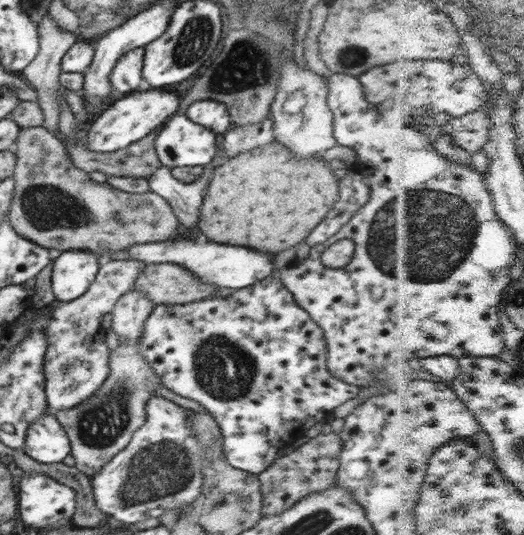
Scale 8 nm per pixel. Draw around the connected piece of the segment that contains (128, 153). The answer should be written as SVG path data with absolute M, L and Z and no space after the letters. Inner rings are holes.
M155 130L131 146L109 154L95 153L68 141L66 141L66 150L73 166L87 174L97 171L108 177L148 180L162 166L155 149L157 134L159 132Z

